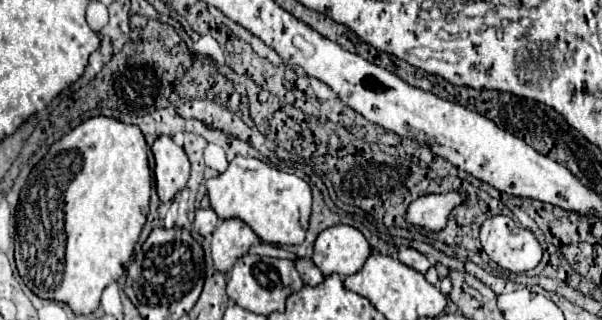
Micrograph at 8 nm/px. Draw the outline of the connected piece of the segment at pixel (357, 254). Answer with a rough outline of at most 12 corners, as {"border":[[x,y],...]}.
{"border":[[360,230],[320,232],[312,260],[324,276],[346,278],[372,250]]}

